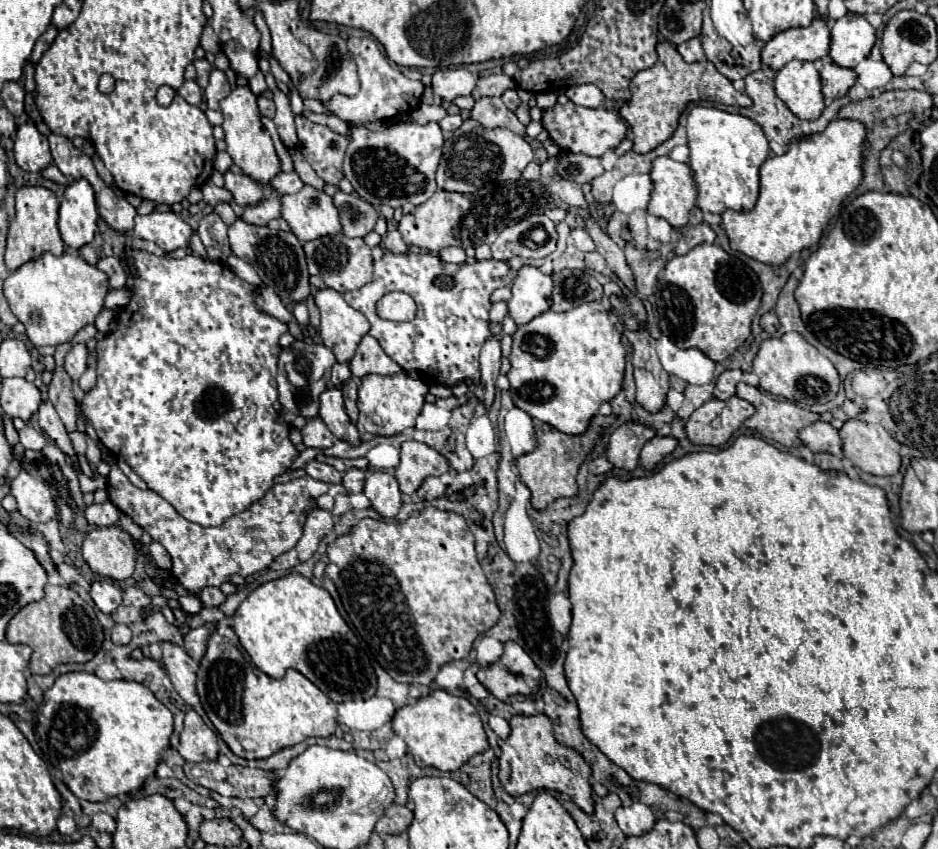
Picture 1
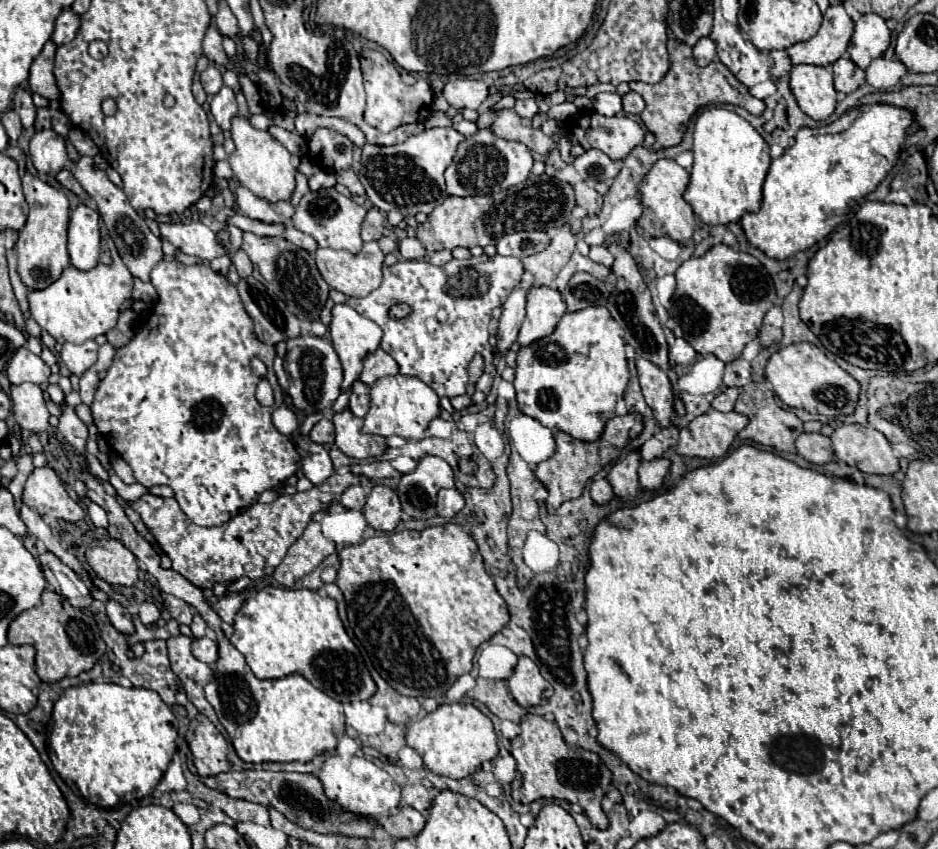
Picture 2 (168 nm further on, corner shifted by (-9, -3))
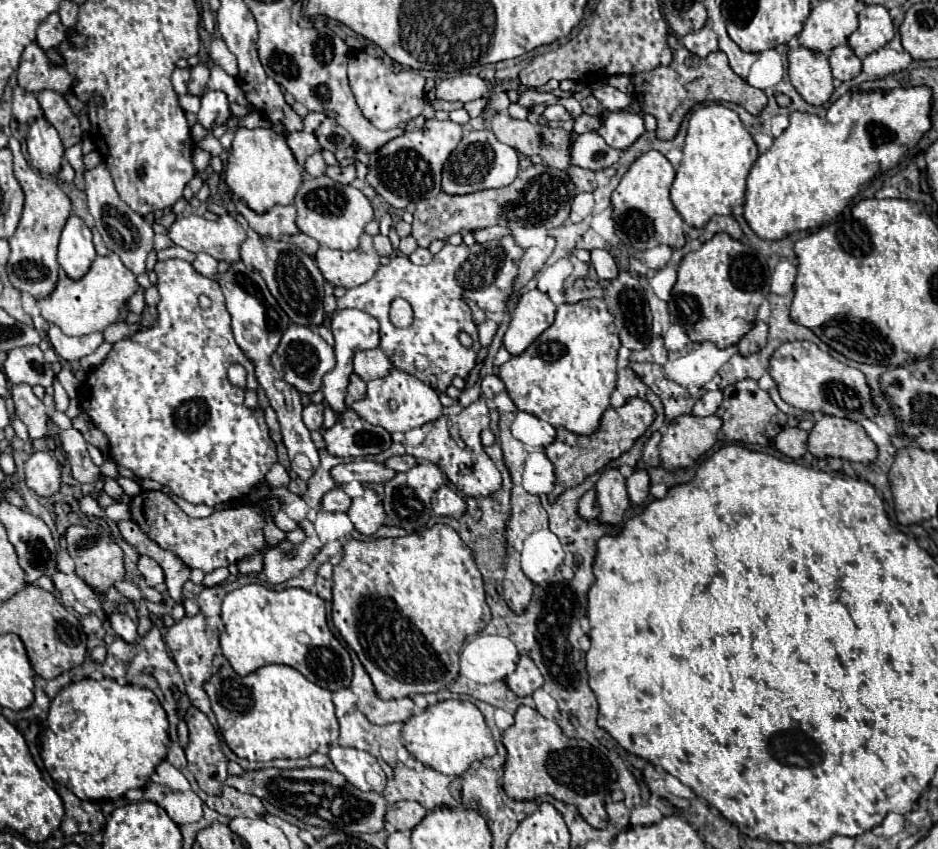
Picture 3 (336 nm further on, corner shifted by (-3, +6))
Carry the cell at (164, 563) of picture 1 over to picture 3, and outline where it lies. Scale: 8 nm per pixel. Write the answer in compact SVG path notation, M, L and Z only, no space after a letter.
M141 555L141 559L139 559L139 571L143 573L147 585L151 585L151 587L155 587L155 585L159 585L159 583L165 581L165 575L163 575L163 569L159 567L159 563L153 561L153 559L149 559L147 555Z

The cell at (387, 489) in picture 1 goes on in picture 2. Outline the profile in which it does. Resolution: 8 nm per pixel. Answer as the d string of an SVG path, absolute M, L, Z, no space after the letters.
M377 484L371 488L371 494L367 496L367 504L363 508L363 516L367 520L367 526L381 532L391 532L401 520L401 504L397 494L383 484Z

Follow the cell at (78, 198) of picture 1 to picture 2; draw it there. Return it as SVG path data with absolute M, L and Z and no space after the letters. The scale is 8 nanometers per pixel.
M81 204L71 212L69 222L69 256L77 270L91 270L99 262L99 214Z

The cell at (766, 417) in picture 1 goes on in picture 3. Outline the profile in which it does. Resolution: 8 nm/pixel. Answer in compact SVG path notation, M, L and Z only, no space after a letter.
M741 379L727 389L723 389L723 403L717 411L717 415L723 419L723 427L719 431L721 441L739 441L739 443L759 443L759 445L771 445L775 437L787 427L787 415L777 409L777 405L771 401L769 393L763 391L755 379Z

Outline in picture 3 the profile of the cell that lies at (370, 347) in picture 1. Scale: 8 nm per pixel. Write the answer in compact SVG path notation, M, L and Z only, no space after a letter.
M377 347L377 349L365 349L359 351L353 359L353 367L355 373L363 379L363 381L371 381L377 377L383 377L391 371L391 363L385 357L385 353Z

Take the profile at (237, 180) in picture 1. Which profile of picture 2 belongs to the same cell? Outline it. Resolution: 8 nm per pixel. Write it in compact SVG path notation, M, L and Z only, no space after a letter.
M239 186L235 192L235 202L239 206L239 212L251 220L259 220L265 224L285 224L291 220L295 208L289 202L267 202L257 198L253 192L249 192L245 186Z

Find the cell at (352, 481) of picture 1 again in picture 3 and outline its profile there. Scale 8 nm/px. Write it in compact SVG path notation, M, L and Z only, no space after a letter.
M335 487L323 497L321 507L327 511L347 511L351 507L351 497L343 491L343 487Z

